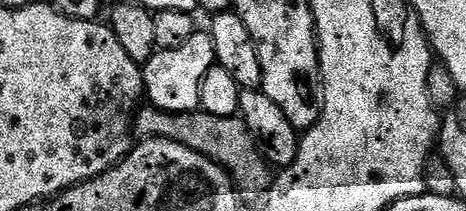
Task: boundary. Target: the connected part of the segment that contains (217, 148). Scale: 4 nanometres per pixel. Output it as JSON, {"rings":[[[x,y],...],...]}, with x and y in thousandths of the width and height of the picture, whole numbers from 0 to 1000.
{"rings":[[[318,493],[294,517],[288,545],[288,635],[300,664],[311,654],[373,664],[382,682],[459,758],[489,815],[500,867],[517,905],[534,900],[536,915],[549,919],[558,900],[560,915],[573,905],[588,858],[586,810],[567,735],[558,725],[545,640],[532,616],[524,564],[513,550],[502,559],[451,550],[433,517],[408,531],[356,531]]]}

